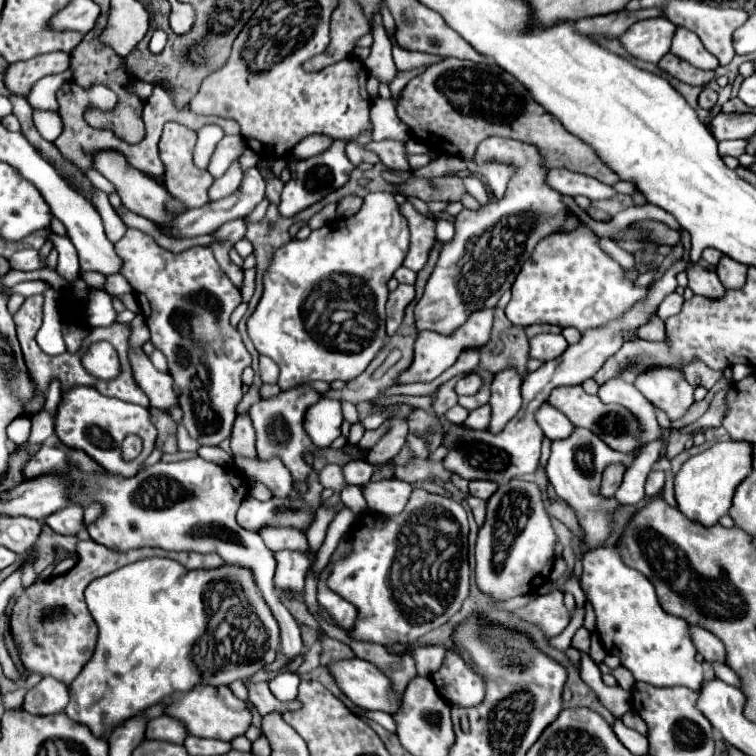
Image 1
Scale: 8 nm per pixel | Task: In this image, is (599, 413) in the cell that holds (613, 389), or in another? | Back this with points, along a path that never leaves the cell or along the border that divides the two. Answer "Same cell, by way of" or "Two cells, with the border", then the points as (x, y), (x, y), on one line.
Two cells, with the border (597, 394), (604, 404), (622, 404), (623, 407), (630, 410), (631, 415), (634, 415), (635, 419), (638, 419), (640, 446)

